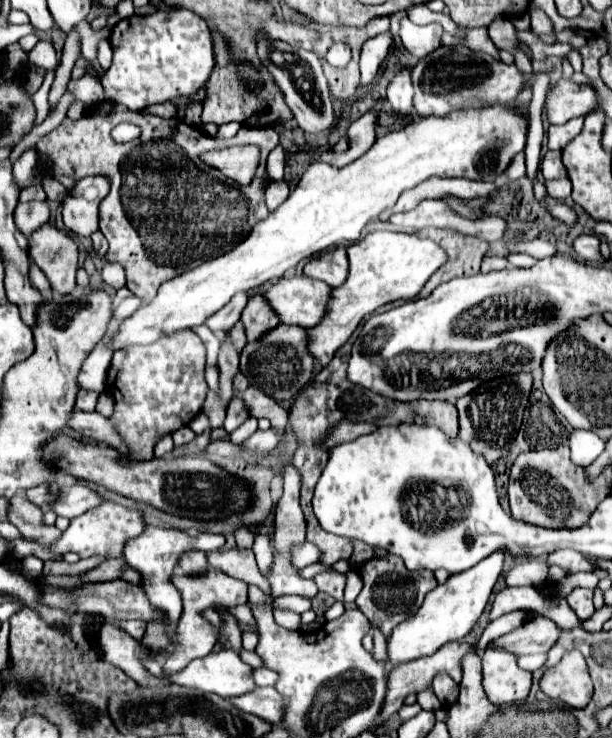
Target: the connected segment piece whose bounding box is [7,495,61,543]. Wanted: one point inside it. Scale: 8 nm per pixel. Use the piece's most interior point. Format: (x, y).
(25, 516)

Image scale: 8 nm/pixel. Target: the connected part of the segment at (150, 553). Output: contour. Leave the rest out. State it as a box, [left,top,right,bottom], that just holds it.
[123,525,225,653]

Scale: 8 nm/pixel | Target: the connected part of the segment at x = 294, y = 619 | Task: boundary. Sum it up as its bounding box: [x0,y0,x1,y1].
[273,608,301,630]

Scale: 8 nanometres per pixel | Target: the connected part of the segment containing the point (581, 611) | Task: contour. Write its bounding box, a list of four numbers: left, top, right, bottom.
[567,587,593,619]

